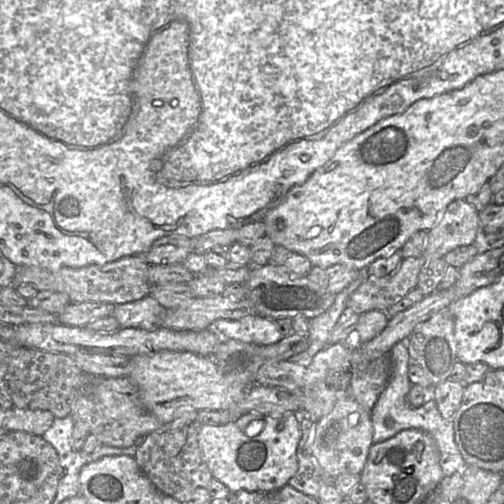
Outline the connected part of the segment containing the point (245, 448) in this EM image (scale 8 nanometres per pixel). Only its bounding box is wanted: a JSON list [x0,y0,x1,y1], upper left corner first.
[198,412,301,493]

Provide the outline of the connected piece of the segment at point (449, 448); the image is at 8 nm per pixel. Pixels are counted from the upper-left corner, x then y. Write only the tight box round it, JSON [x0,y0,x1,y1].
[370,340,467,478]

